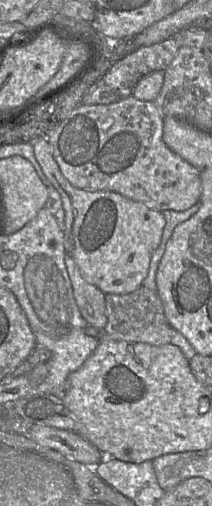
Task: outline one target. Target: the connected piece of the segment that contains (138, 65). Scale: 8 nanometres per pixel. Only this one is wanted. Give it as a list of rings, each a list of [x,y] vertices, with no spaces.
[[[174,38],[140,47],[116,62],[101,78],[101,82],[120,98],[132,96],[139,79],[154,71],[165,71],[178,49]]]

